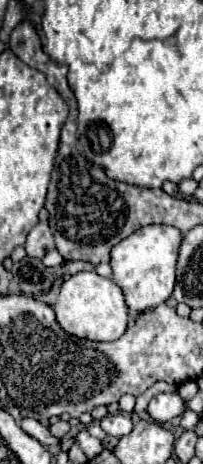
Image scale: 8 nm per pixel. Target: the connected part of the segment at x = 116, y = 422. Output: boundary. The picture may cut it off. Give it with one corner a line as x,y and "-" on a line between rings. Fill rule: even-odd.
118,412
118,414
108,414
108,416
104,416
102,420
100,420
100,426
102,426
102,430
108,434
108,436
116,436
116,438
120,438
120,436
126,436
126,434
130,434
130,430
132,430
132,418
130,418
130,414
124,414
124,412

